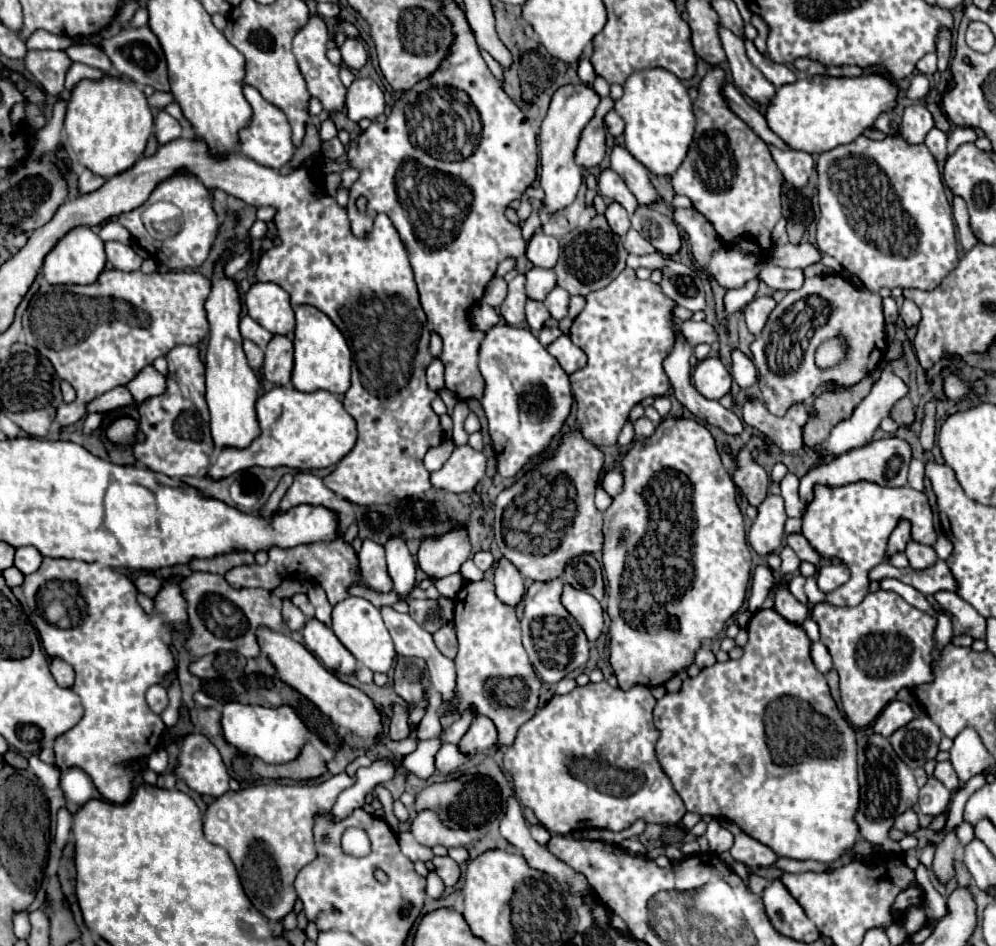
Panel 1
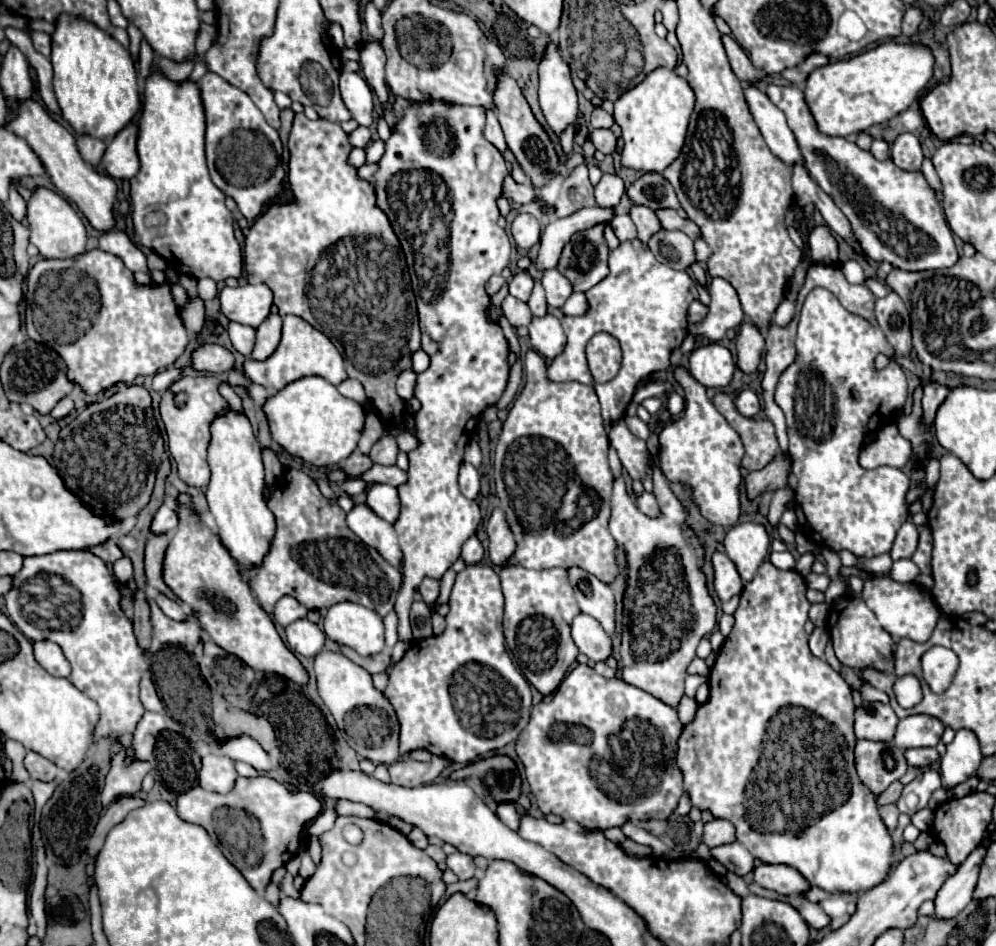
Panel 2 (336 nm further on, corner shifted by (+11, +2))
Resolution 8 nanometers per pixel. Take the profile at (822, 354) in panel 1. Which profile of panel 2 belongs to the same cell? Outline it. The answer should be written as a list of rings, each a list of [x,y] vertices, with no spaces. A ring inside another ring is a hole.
[[[812,289],[800,311],[798,335],[796,335],[796,361],[782,373],[776,385],[776,405],[786,415],[792,473],[798,479],[794,512],[800,531],[814,543],[832,551],[848,549],[856,557],[876,557],[890,553],[898,521],[898,469],[876,467],[862,469],[858,465],[858,453],[866,431],[874,431],[892,419],[892,411],[900,409],[908,395],[904,371],[894,361],[894,349],[886,341],[884,333],[870,321],[848,313],[840,301],[828,289]],[[884,353],[890,357],[886,369],[874,369],[874,357]]]

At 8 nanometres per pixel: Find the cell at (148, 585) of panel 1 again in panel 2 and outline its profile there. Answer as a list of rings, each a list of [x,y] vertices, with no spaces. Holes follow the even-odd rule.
[[[158,593],[158,595],[156,595],[156,603],[158,603],[158,607],[160,607],[170,619],[176,619],[176,621],[184,621],[184,619],[186,619],[186,613],[182,611],[182,607],[180,607],[176,601],[168,599],[164,593]]]

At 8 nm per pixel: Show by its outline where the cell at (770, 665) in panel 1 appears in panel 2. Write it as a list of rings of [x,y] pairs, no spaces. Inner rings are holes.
[[[764,561],[754,579],[744,585],[740,605],[734,613],[736,623],[726,637],[714,667],[710,669],[710,699],[700,705],[696,717],[684,725],[678,739],[676,765],[682,771],[684,793],[690,795],[692,807],[710,811],[714,819],[730,821],[736,827],[738,843],[742,843],[752,857],[762,863],[790,865],[798,869],[810,885],[816,885],[828,893],[864,893],[886,879],[892,861],[892,839],[886,825],[882,825],[882,819],[878,817],[878,805],[870,789],[862,783],[852,785],[852,773],[856,773],[852,689],[828,663],[810,653],[808,633],[804,631],[808,609],[810,601],[806,599],[804,577],[796,571],[782,571],[770,561]],[[778,705],[782,707],[778,709]],[[794,705],[814,709],[814,713],[826,717],[834,729],[842,729],[842,737],[850,738],[844,738],[844,741],[842,737],[804,737],[806,719],[808,715],[814,715],[804,707]],[[774,709],[778,709],[776,715],[772,715],[766,723],[766,717],[770,717]],[[762,725],[766,725],[764,739]],[[758,745],[762,745],[760,759]],[[754,761],[758,761],[756,767]],[[746,821],[750,825],[746,825]],[[794,829],[804,831],[798,833],[800,837],[796,833],[786,833]]]

